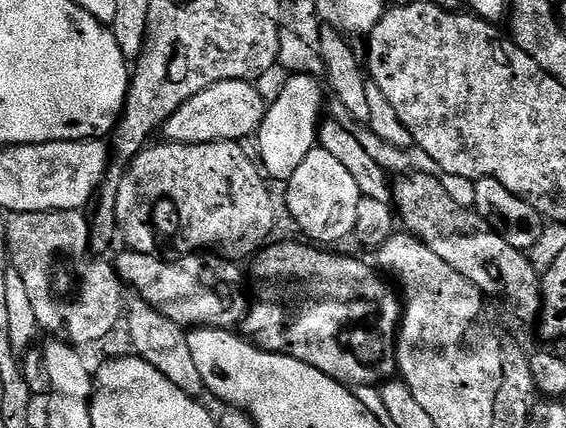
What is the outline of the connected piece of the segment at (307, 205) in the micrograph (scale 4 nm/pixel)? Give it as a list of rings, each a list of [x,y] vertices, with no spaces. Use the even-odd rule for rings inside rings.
[[[317,147],[305,155],[305,163],[293,171],[291,178],[285,182],[285,189],[287,213],[295,220],[296,227],[307,236],[304,238],[315,243],[327,243],[323,241],[339,241],[354,234],[359,188],[353,175],[349,175],[349,170],[338,159],[333,159],[329,151]]]

